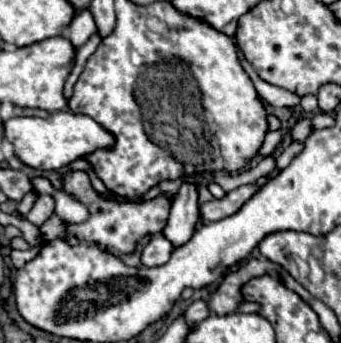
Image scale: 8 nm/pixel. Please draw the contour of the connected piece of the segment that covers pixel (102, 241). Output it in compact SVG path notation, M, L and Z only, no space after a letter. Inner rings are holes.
M74 171L70 175L64 175L62 179L64 179L66 193L90 209L90 219L86 223L68 225L68 229L66 229L66 233L74 235L76 239L86 239L86 241L96 243L106 249L112 247L112 249L118 249L120 253L130 253L130 251L134 251L134 245L140 237L144 237L148 233L160 233L166 225L168 211L170 211L170 199L164 195L160 195L152 201L144 201L144 203L108 201L108 199L98 197L98 193L92 189L84 171Z

